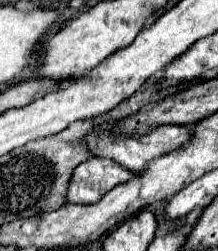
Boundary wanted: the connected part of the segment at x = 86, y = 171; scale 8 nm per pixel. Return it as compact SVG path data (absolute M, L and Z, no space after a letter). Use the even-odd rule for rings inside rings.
M91 157L75 167L67 187L67 203L87 205L99 201L107 191L119 183L129 181L133 175L135 173L119 167L119 163L111 159Z

